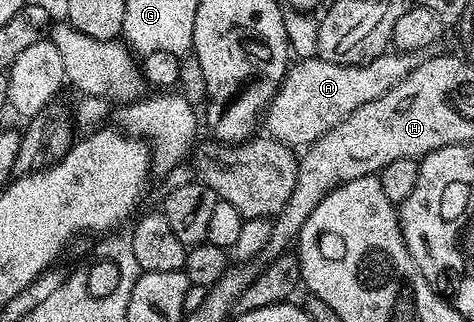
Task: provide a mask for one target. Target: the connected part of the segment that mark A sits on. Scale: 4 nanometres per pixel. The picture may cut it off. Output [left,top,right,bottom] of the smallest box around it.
[261,51,421,147]

